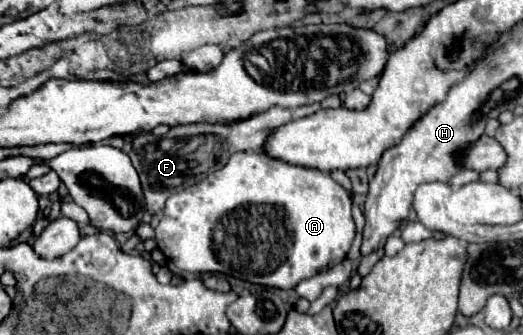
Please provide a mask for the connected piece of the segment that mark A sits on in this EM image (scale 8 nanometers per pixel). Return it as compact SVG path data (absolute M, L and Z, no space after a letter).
M236 151L230 161L218 169L216 173L210 173L206 179L202 179L200 183L174 193L172 197L168 197L162 219L158 223L158 227L154 229L154 241L158 243L158 247L162 249L162 253L168 257L170 265L178 271L186 271L186 273L222 273L224 277L236 277L248 283L256 283L256 285L264 285L264 287L276 287L276 289L294 289L300 281L310 279L314 273L332 269L334 265L342 263L348 255L348 249L354 241L356 229L354 229L354 219L352 219L352 201L350 195L346 193L346 189L342 185L338 185L328 173L322 173L318 169L308 169L308 167L296 167L296 165L288 165L282 163L278 159L272 159L264 153L254 153L254 151Z

